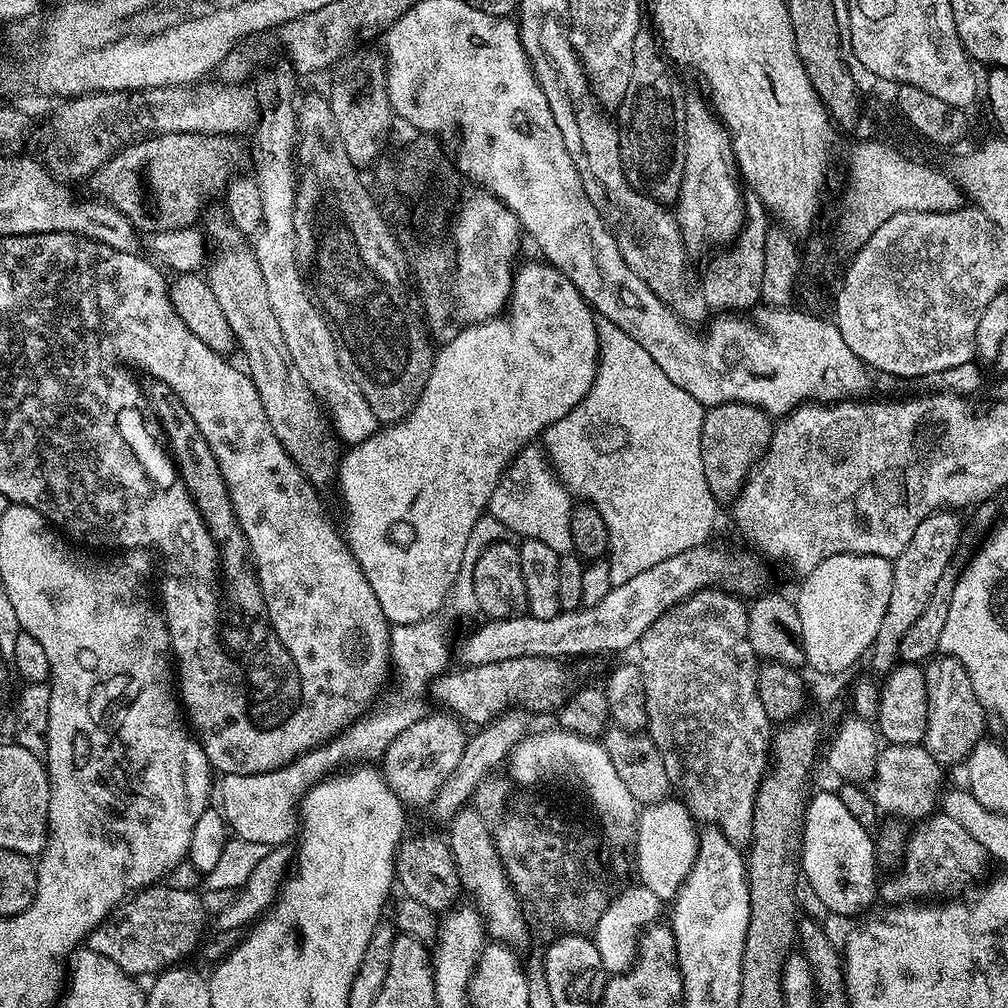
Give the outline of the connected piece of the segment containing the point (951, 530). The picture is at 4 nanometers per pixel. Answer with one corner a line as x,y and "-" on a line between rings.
941,510
930,518
925,518
910,537
910,546
906,546
906,550
902,550
902,554
898,554
892,561
890,606
886,618
882,618
882,626
870,649
873,673
887,674
896,667
900,660
902,638
910,630
910,626
914,626
914,622
922,618
942,574
949,571
948,563
951,562
952,555
960,544
960,535
964,532
959,518
955,515
959,516
955,511

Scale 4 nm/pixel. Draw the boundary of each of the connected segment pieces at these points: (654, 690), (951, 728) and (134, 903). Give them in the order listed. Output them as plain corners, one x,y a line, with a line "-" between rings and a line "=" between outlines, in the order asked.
709,586
703,592
696,592
687,600
683,600
681,604
674,605
670,611
665,612
662,618
658,618
658,622
654,622
640,640
638,663
646,686
646,714
648,715
646,732
658,746
658,750
662,754
662,762
666,762
666,774
670,778
673,789
679,792
680,788
679,795
697,821
705,820
703,822
705,825
719,830
729,842
737,846
744,846
752,839
752,819
754,818
756,795
764,780
764,773
770,768
774,721
766,714
766,709
762,706
762,698
758,696
758,682
756,681
758,657
751,642
748,641
748,609
745,601
740,601
738,597
731,596
728,592
718,591
722,590
=
937,655
927,661
924,673
928,687
928,725
922,747
942,766
967,761
973,746
985,739
986,709
980,705
974,686
970,686
970,678
958,658
=
153,886
151,888
144,888
141,892
137,892
136,895
128,897
123,904
112,909
112,913
108,915
99,926
88,933
88,939
86,941
87,947
91,948
93,952
102,954
106,958
110,958
122,971
131,974
133,977
140,978
143,972
152,972
151,974
159,973
163,969
169,969
173,967
177,962
184,962
188,955
195,950
200,944
200,939
204,936
204,919
206,919
206,913
200,901
200,896
195,891
190,889
174,889
169,886

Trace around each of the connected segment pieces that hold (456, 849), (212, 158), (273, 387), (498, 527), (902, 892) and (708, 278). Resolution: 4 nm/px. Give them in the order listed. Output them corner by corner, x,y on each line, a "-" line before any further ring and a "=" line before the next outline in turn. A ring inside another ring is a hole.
473,806
458,810
456,816
447,821
446,841
452,849
461,885
472,891
474,907
484,920
487,935
493,941
509,946
521,946
528,940
528,920
524,917
525,905
504,871
504,864
496,850
496,839
491,827
482,820
482,815
=
196,132
162,133
139,139
121,148
93,173
91,195
117,208
141,233
193,227
201,219
204,203
215,192
223,193
237,175
238,141
235,135
=
219,210
206,220
202,224
203,231
213,245
216,243
216,253
211,253
206,264
208,288
214,290
214,298
218,298
218,306
222,306
226,322
230,322
239,351
244,351
248,359
246,371
258,390
258,398
262,398
262,410
266,410
266,418
288,457
313,485
321,486
331,480
333,483
338,476
342,448
331,436
321,405
306,378
298,374
298,366
294,366
294,358
290,358
282,326
278,326
278,318
270,306
270,294
262,278
256,249
223,211
=
486,512
480,516
470,532
469,541
465,545
465,553
462,554
458,576
451,586
450,594
444,599
444,605
434,615
422,618
421,622
398,624
391,627
390,662
395,672
397,670
401,680
398,684
398,692
394,692
388,697
385,695
384,702
382,700
379,706
373,707
334,739
320,744
318,748
304,752
286,767
280,767
274,771
264,771
262,774
252,774
252,780
256,780
256,784
252,784
252,788
260,788
260,792
264,792
264,788
272,788
272,796
276,796
276,788
280,788
280,792
292,792
292,796
284,796
284,800
272,800
272,804
284,804
284,812
272,812
272,820
276,820
276,816
280,816
280,820
284,820
284,824
276,824
276,828
291,828
296,832
298,828
297,808
309,788
321,782
324,777
331,775
340,767
357,762
368,762
371,761
368,760
370,758
381,759
390,742
402,730
408,729
419,719
420,710
418,710
418,700
415,694
424,689
427,691
429,686
440,678
450,666
446,642
450,624
459,617
464,618
479,611
474,589
474,566
477,565
478,558
482,556
482,552
488,545
505,541
508,545
519,547
522,540
523,538
518,532
513,531
491,514
=
935,812
913,825
912,837
904,851
902,863
891,873
888,881
881,883
878,896
882,901
912,902
917,898
928,898
931,892
940,892
951,884
964,884
967,880
979,881
990,865
987,852
968,831
954,818
943,812
=
749,195
744,201
744,228
731,246
725,247
721,256
716,256
708,264
704,276
702,272
702,287
709,309
716,314
744,314
755,309
761,303
762,272
766,263
766,234
770,227
770,213
763,202
754,195

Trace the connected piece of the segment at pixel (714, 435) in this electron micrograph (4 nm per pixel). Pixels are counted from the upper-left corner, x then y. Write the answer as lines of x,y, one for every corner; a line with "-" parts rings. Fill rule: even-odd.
719,404
707,409
702,422
702,466
717,505
735,501
753,467
760,463
772,441
773,417
753,404

